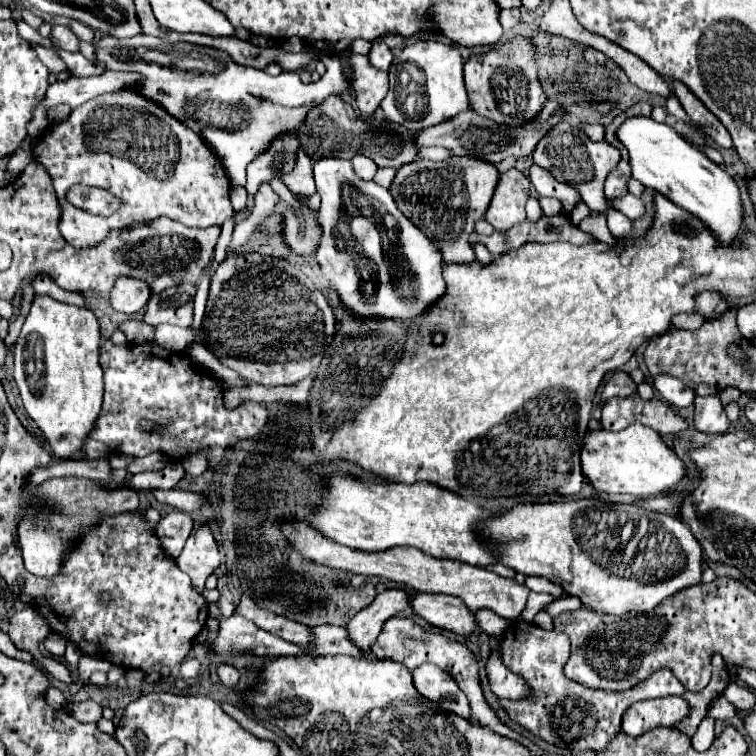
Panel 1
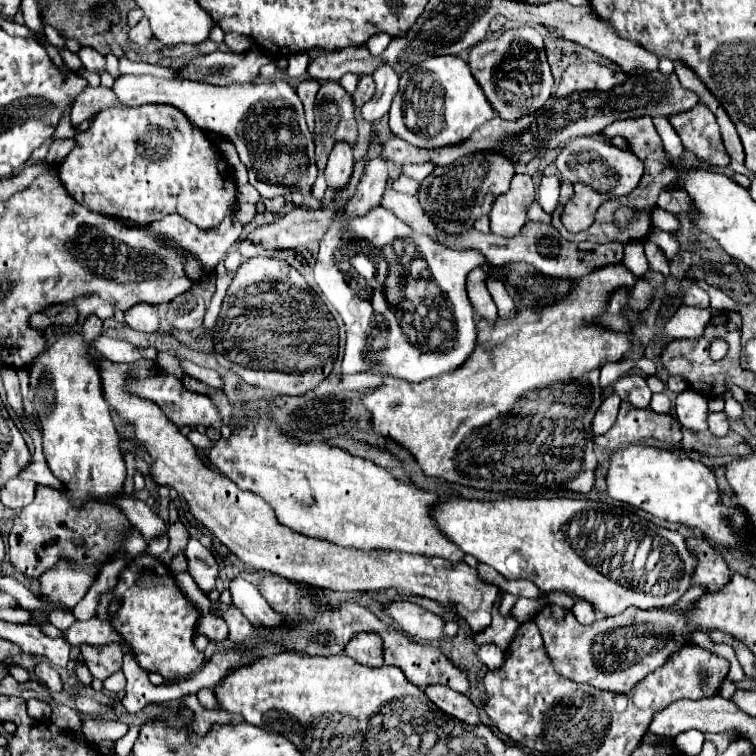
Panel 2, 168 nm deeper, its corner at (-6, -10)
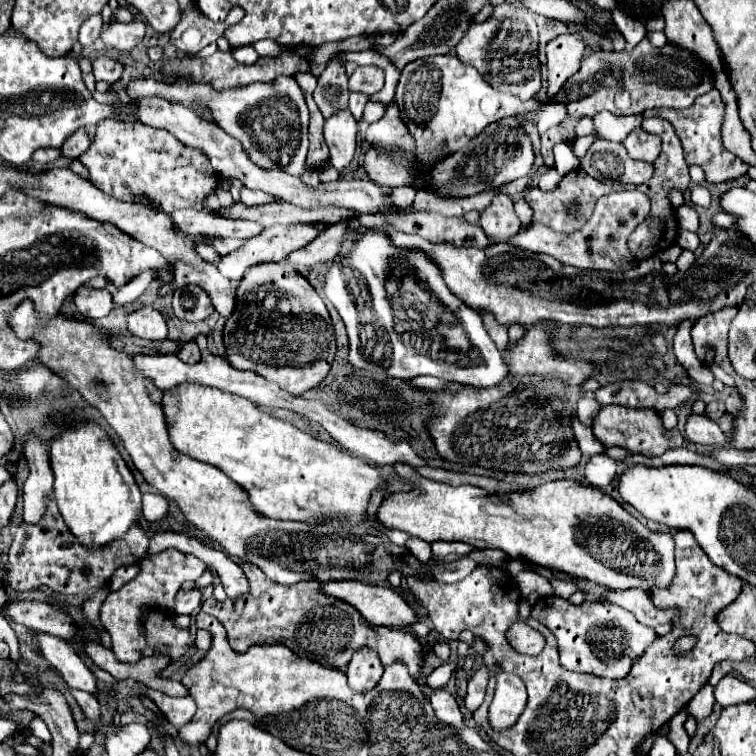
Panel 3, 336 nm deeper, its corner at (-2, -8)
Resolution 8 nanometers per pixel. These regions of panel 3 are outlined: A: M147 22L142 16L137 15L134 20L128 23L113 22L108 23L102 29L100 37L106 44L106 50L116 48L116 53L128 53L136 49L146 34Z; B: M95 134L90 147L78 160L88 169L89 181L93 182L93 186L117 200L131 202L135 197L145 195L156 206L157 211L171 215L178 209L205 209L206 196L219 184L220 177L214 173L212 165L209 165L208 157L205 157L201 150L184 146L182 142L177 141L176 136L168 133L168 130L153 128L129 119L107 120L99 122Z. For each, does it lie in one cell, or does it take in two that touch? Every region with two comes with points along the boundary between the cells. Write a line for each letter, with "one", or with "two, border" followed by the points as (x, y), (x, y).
A: one
B: one

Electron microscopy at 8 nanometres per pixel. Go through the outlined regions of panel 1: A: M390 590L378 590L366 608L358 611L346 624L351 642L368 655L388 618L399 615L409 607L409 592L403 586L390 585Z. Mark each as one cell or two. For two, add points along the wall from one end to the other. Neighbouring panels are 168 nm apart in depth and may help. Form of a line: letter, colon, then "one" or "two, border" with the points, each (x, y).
A: one

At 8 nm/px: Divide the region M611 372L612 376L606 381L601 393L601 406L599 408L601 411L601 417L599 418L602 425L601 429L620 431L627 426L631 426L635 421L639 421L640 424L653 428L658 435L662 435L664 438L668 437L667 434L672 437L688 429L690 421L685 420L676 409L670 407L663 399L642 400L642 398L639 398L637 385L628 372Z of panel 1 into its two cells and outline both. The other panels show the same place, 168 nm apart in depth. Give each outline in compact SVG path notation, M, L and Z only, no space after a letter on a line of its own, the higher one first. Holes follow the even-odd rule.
M611 371L612 376L606 381L602 389L601 404L612 397L629 397L637 393L637 385L628 372Z
M638 393L629 397L612 397L601 404L601 429L620 431L635 421L653 428L662 437L685 432L690 424L663 399L642 400Z

